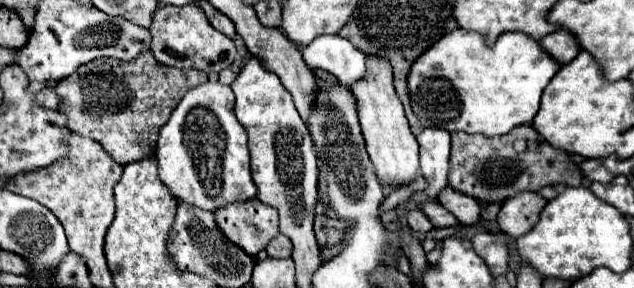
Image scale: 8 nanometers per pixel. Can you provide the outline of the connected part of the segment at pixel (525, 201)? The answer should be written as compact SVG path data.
M531 191L511 197L501 205L501 211L497 215L497 223L501 231L513 239L525 235L529 229L537 225L545 203L547 203L545 197Z

